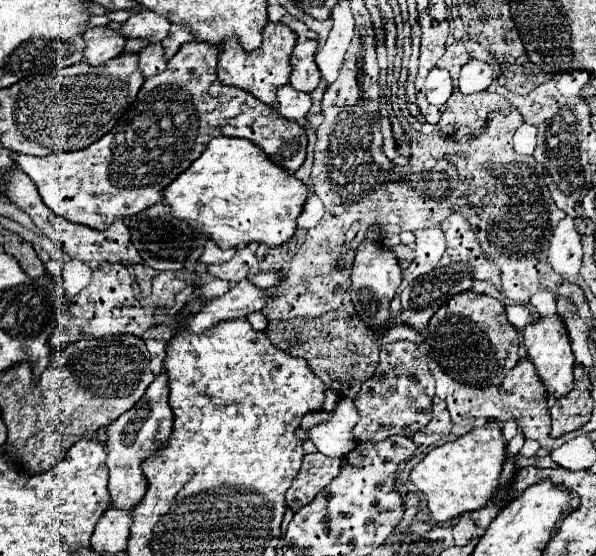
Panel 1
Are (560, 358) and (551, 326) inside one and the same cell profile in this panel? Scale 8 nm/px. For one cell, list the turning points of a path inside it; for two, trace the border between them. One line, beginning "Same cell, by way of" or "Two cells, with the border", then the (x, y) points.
Same cell, by way of (553, 344)

